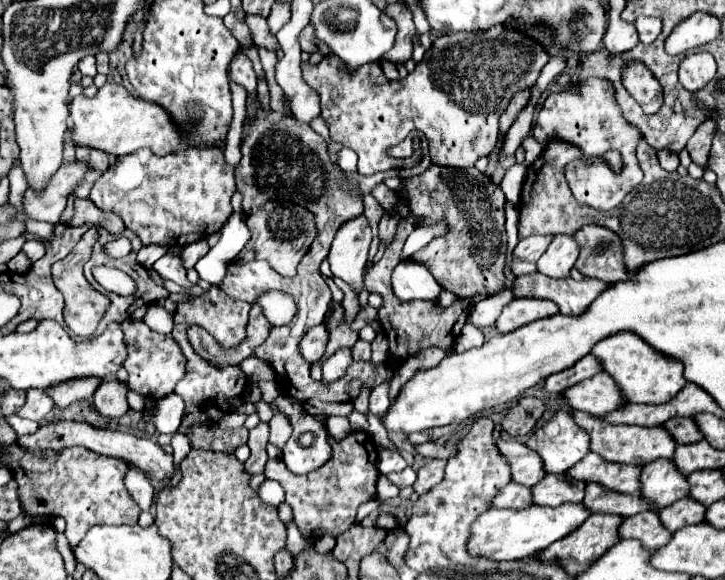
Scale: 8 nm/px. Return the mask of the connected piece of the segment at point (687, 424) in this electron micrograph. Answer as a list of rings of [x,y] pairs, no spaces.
[[[675,416],[671,420],[667,420],[667,424],[663,424],[671,436],[679,442],[679,444],[693,444],[693,442],[699,442],[703,440],[703,432],[699,430],[699,426],[695,424],[693,418],[681,418],[681,416]]]

